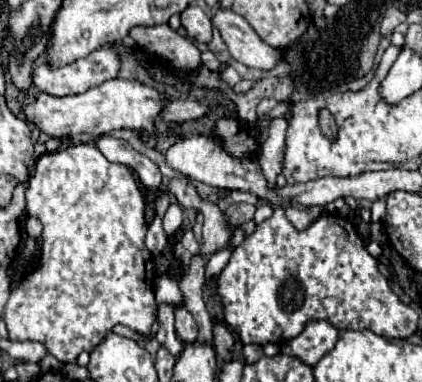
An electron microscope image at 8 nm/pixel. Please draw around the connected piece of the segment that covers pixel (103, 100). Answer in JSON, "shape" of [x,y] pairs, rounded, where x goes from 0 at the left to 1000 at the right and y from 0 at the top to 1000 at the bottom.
{"shape":[[[258,207],[201,243],[164,249],[164,254],[126,254],[111,243],[92,243],[73,270],[50,275],[50,291],[69,322],[97,338],[116,359],[164,359],[182,348],[211,353],[249,353],[263,343],[287,338],[348,338],[363,343],[363,317],[386,285],[391,259],[382,243],[363,238],[358,228],[301,212],[301,207]]]}

